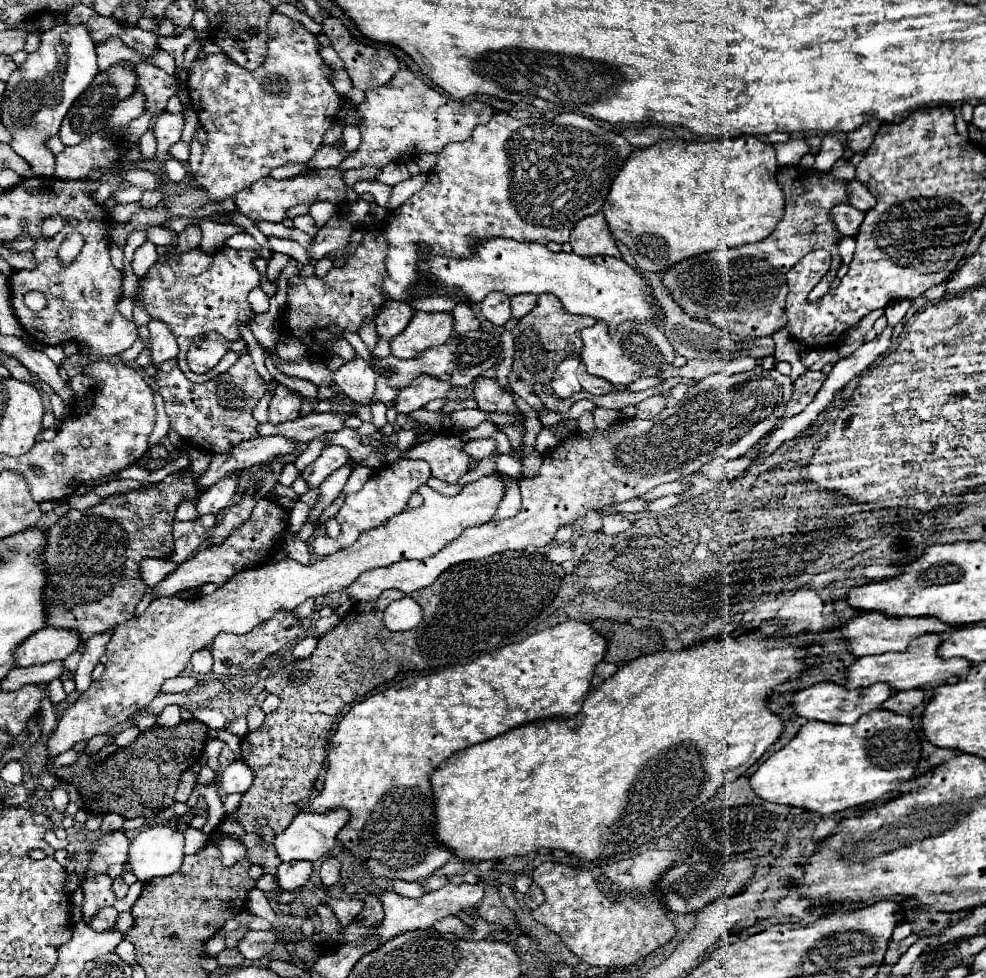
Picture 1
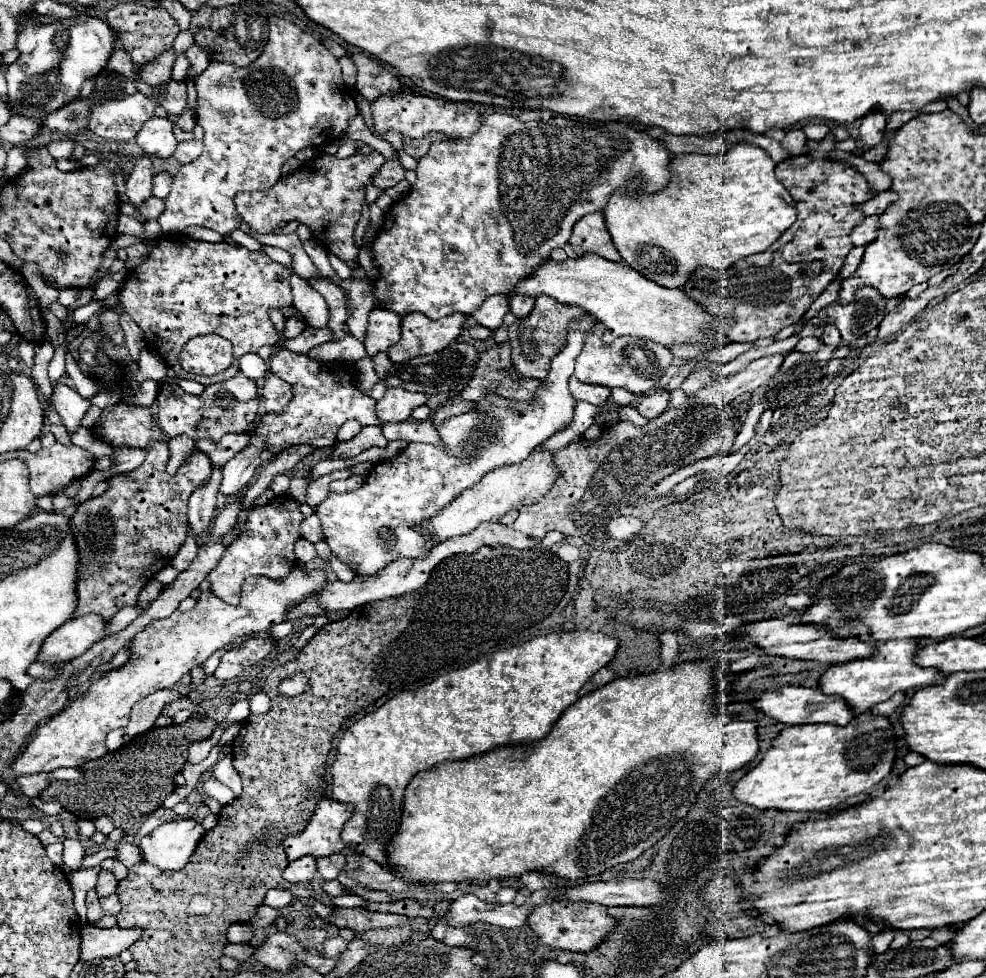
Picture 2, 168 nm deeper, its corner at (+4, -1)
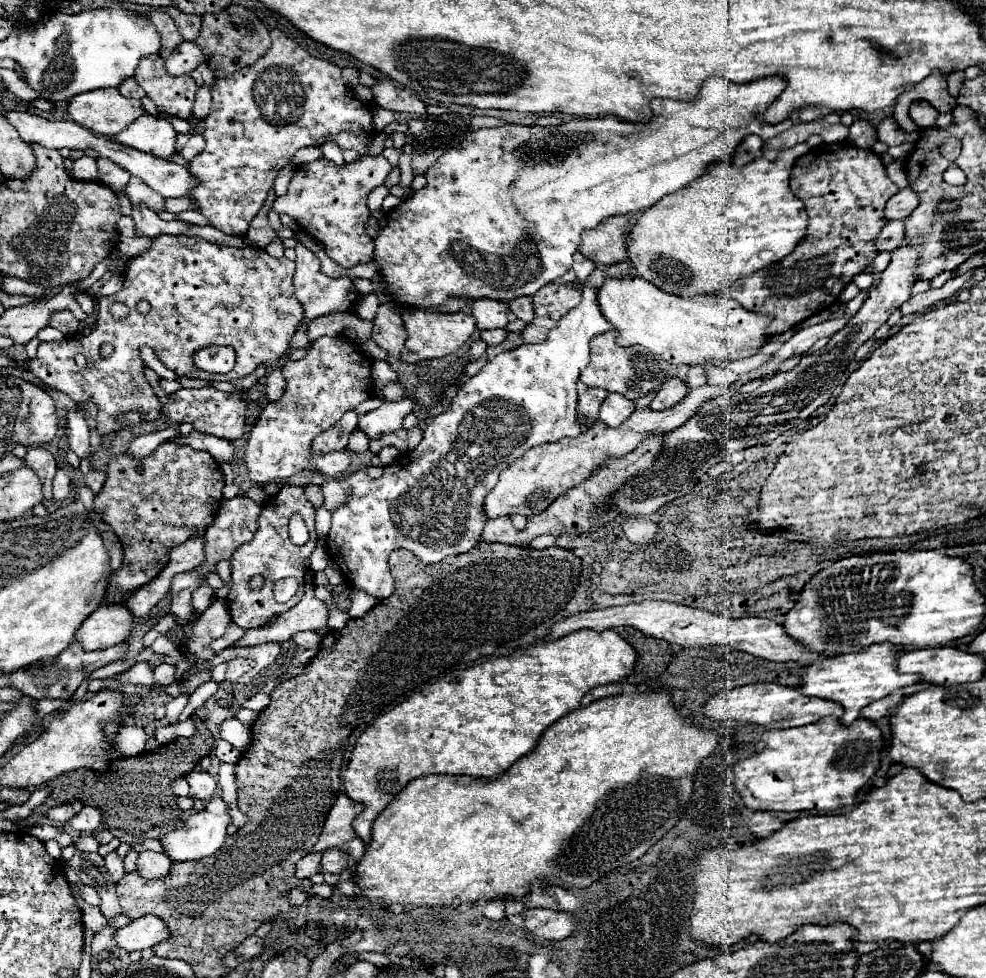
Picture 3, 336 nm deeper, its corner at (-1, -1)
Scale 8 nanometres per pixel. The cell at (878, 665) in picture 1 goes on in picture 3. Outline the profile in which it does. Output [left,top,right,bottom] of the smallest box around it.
[802,644,920,726]

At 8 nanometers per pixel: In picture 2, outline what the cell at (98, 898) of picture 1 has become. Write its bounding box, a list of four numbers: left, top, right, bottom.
[95,868,117,896]

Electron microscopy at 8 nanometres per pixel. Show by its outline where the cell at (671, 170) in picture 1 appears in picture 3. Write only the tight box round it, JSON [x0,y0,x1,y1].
[626,144,810,296]

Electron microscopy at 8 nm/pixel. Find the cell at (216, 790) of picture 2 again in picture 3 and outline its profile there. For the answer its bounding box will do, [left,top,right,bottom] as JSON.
[186,772,216,800]

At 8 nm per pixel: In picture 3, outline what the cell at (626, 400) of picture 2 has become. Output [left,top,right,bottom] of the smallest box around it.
[600,394,636,426]

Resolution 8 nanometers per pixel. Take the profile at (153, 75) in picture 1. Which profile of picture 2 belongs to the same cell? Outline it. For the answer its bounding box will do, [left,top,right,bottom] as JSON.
[89,92,159,140]

